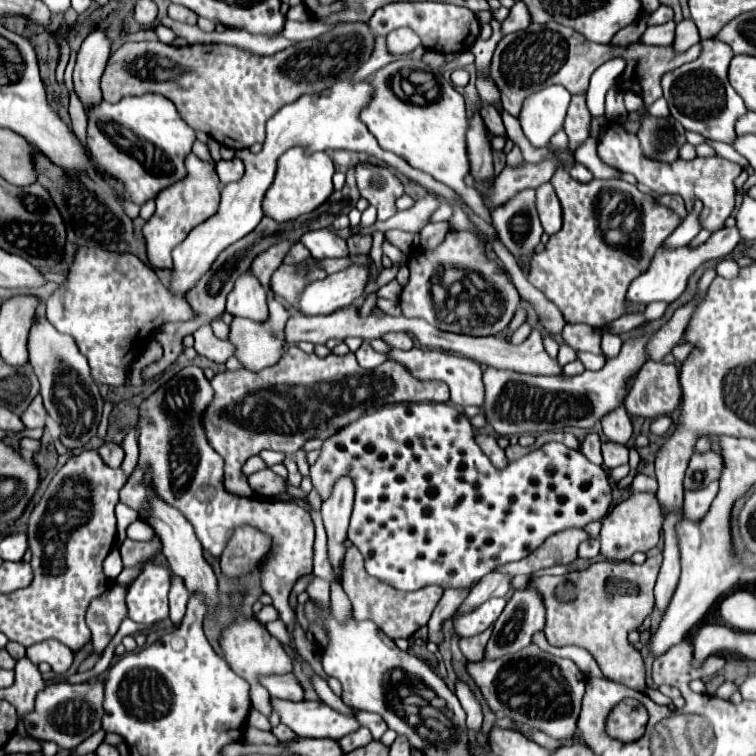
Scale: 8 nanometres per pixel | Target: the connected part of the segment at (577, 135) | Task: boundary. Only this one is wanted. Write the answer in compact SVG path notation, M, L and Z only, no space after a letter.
M571 103L567 109L567 117L565 117L565 133L569 137L569 153L575 153L575 149L585 143L585 139L589 137L589 121L591 121L591 113L585 105L579 103Z

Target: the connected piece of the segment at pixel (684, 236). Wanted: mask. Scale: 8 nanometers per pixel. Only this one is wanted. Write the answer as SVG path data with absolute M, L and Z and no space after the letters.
M697 201L697 203L693 205L693 211L683 219L681 227L677 227L677 233L673 233L673 235L671 235L663 245L667 245L667 247L689 245L689 243L697 237L697 233L701 231L701 225L697 223L699 217L701 217L701 209L703 209L703 203Z

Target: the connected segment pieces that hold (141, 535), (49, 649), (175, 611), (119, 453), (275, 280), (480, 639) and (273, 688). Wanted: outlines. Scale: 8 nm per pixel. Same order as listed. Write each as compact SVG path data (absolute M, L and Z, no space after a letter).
M137 519L137 521L127 529L127 537L135 539L135 541L149 541L149 539L153 539L153 533L151 533L151 529L149 529L143 521Z
M55 639L31 645L27 649L27 657L31 663L41 663L41 661L49 663L53 673L57 673L57 675L67 673L67 669L73 663L73 653L69 653L69 647L65 647L63 643L59 643Z
M171 571L171 587L169 587L169 609L171 609L171 613L169 613L169 617L175 625L179 625L183 615L185 615L187 599L189 599L189 591L185 589L183 579Z
M105 443L105 445L99 449L99 455L101 455L101 459L105 461L105 465L109 465L109 467L121 467L123 457L125 457L121 445L117 445L117 443Z
M281 265L281 267L273 273L271 285L269 285L279 297L287 299L287 305L295 305L295 303L299 301L299 293L303 291L303 287L305 287L307 283L324 279L327 276L327 273L321 271L321 269L309 273L307 277L299 277L295 271L297 271L297 269L295 269L293 265Z
M493 625L489 627L485 633L481 633L481 635L477 635L477 637L459 639L459 649L461 649L461 653L465 655L467 661L481 661L481 659L485 657L485 645L487 645L492 631Z
M289 673L289 675L271 675L271 677L261 679L261 683L267 687L271 697L277 697L277 699L301 701L303 695L305 695L301 683L297 681L297 677L293 673Z

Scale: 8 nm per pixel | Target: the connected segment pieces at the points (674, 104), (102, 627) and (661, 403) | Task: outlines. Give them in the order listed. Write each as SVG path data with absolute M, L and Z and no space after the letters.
M707 39L701 45L703 45L703 51L699 59L685 63L673 71L667 71L661 77L663 97L669 103L671 115L687 131L697 131L703 137L713 141L731 143L735 139L735 129L733 129L735 121L747 111L743 99L733 91L733 87L729 87L729 81L727 81L727 69L729 69L729 59L733 57L733 51L729 45L713 39Z
M111 583L109 589L95 597L85 613L85 623L93 633L95 653L103 653L109 641L115 637L121 621L127 617L125 605L127 587L119 583Z
M649 360L637 373L627 397L627 411L637 417L655 419L671 415L681 403L679 371L673 363Z

